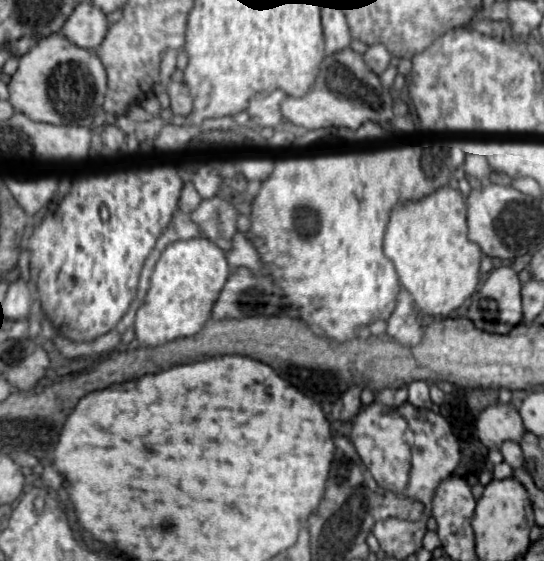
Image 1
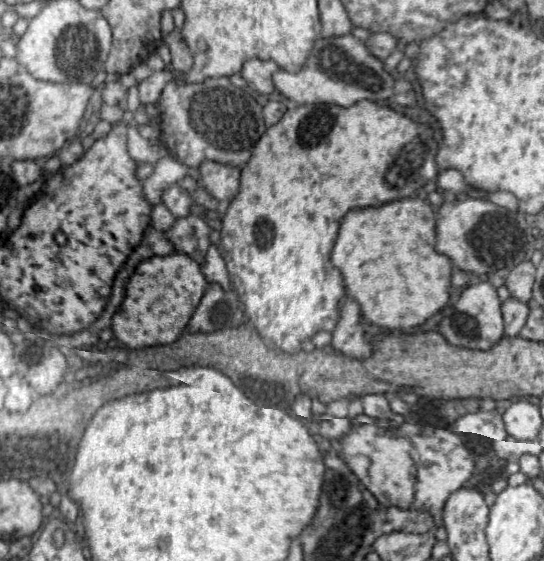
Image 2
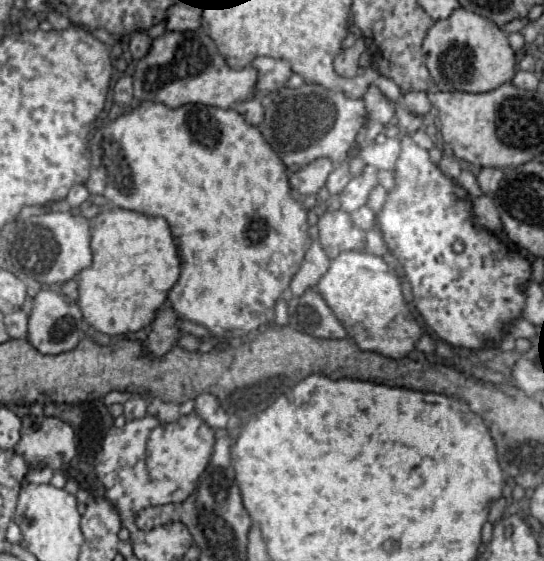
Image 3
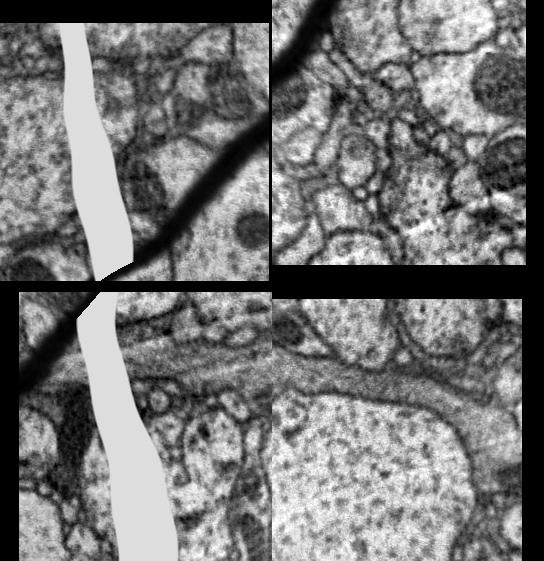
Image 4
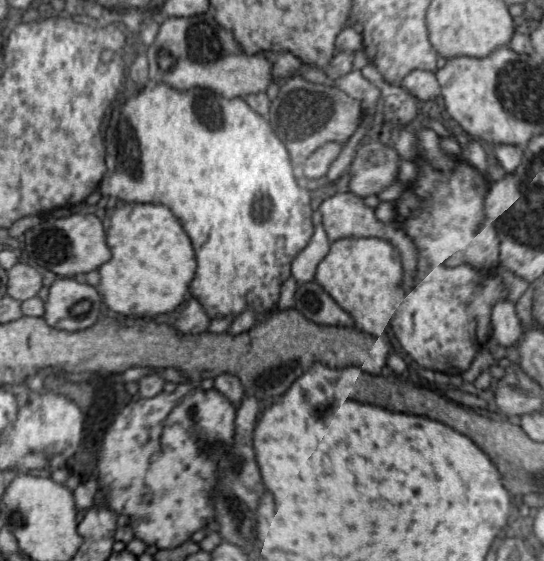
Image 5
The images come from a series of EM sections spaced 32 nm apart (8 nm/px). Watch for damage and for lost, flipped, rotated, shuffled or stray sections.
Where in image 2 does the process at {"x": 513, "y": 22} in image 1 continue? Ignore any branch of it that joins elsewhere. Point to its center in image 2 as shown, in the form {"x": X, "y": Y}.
{"x": 541, "y": 3}

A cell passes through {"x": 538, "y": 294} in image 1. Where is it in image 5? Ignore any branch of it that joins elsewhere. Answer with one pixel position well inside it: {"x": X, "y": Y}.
{"x": 32, "y": 307}

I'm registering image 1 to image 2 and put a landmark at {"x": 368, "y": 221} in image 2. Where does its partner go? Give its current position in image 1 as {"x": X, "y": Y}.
{"x": 413, "y": 214}

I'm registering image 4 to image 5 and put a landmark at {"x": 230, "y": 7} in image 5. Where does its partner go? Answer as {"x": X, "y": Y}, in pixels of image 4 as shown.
{"x": 256, "y": 60}

